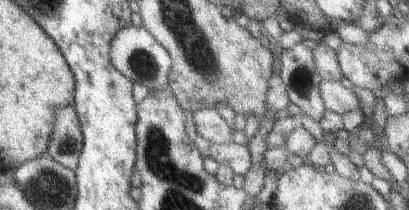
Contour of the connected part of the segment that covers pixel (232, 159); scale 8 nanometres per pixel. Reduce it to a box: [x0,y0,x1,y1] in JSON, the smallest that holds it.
[192,135,251,177]

